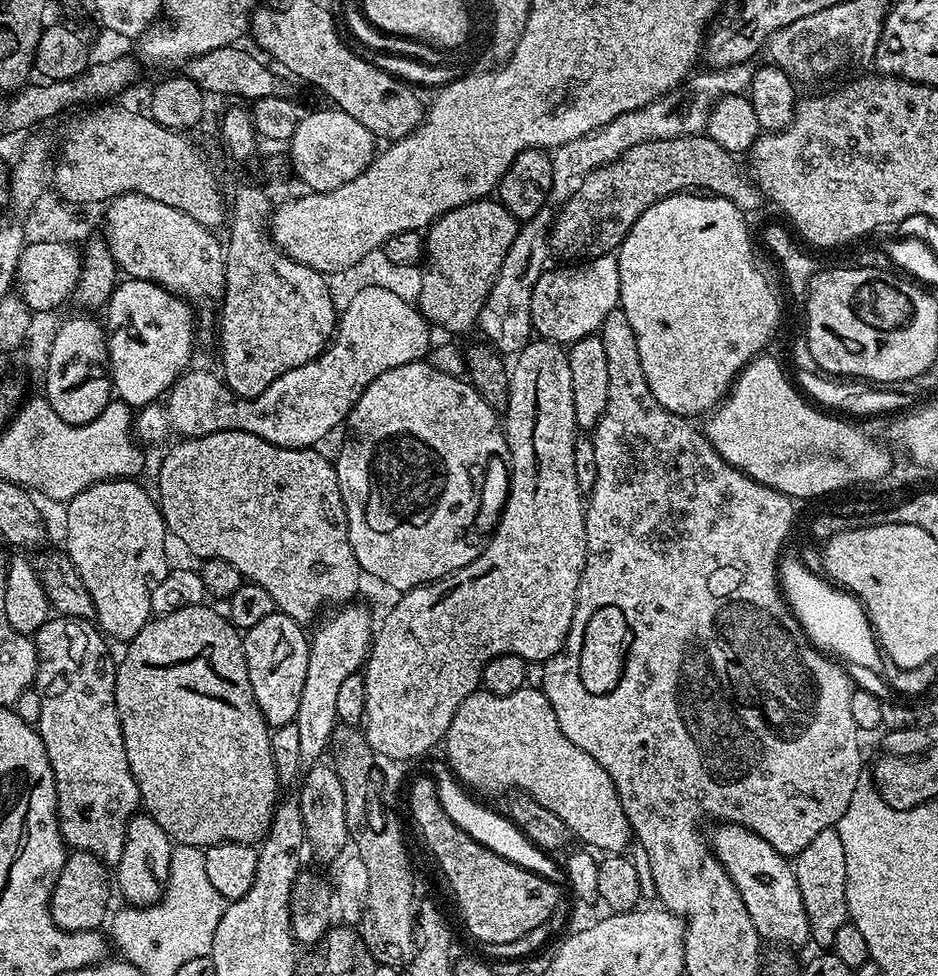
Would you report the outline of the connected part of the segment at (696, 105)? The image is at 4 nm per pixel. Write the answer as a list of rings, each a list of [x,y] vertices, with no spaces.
[[[745,64],[704,70],[702,74],[693,73],[678,89],[668,92],[654,103],[636,111],[623,112],[599,131],[581,139],[571,140],[551,151],[551,190],[548,204],[544,205],[534,218],[525,221],[519,227],[477,320],[479,329],[483,330],[486,336],[484,338],[501,355],[515,356],[531,341],[534,332],[533,290],[538,278],[549,265],[549,256],[552,256],[551,230],[555,220],[555,208],[563,207],[563,204],[578,192],[589,173],[618,159],[631,147],[646,141],[703,133],[707,129],[710,108],[724,96],[743,95],[752,83],[752,74],[753,69]]]

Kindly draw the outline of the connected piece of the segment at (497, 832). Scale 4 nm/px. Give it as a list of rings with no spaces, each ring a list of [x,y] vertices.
[[[438,760],[433,764],[430,772],[436,782],[436,796],[442,803],[443,810],[460,829],[470,834],[472,840],[486,846],[499,857],[506,858],[507,861],[514,862],[520,868],[528,869],[556,885],[561,885],[565,881],[565,869],[561,865],[558,866],[557,862],[554,861],[556,859],[530,842],[507,815],[498,814],[474,800],[476,798],[452,775],[452,771],[445,761]]]

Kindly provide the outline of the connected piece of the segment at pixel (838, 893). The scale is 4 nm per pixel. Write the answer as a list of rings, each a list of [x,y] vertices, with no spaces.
[[[827,828],[816,835],[810,841],[810,846],[806,846],[806,850],[794,857],[794,869],[806,918],[809,919],[811,943],[832,946],[838,930],[849,923],[846,902],[846,846],[842,846],[842,838],[836,829]]]

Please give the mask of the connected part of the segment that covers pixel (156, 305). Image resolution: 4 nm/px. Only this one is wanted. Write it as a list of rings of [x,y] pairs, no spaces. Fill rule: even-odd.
[[[124,278],[112,291],[107,312],[108,366],[115,395],[133,410],[155,405],[191,365],[193,309],[161,284]]]

